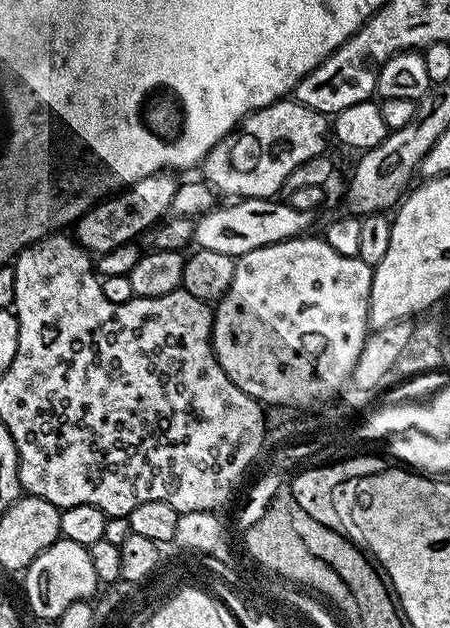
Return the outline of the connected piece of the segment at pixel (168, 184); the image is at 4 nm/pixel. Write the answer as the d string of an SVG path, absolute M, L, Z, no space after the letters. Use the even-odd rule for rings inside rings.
M158 173L98 202L77 220L75 224L77 242L97 257L119 249L124 243L133 243L136 235L156 228L170 214L178 186L179 179L176 174Z

